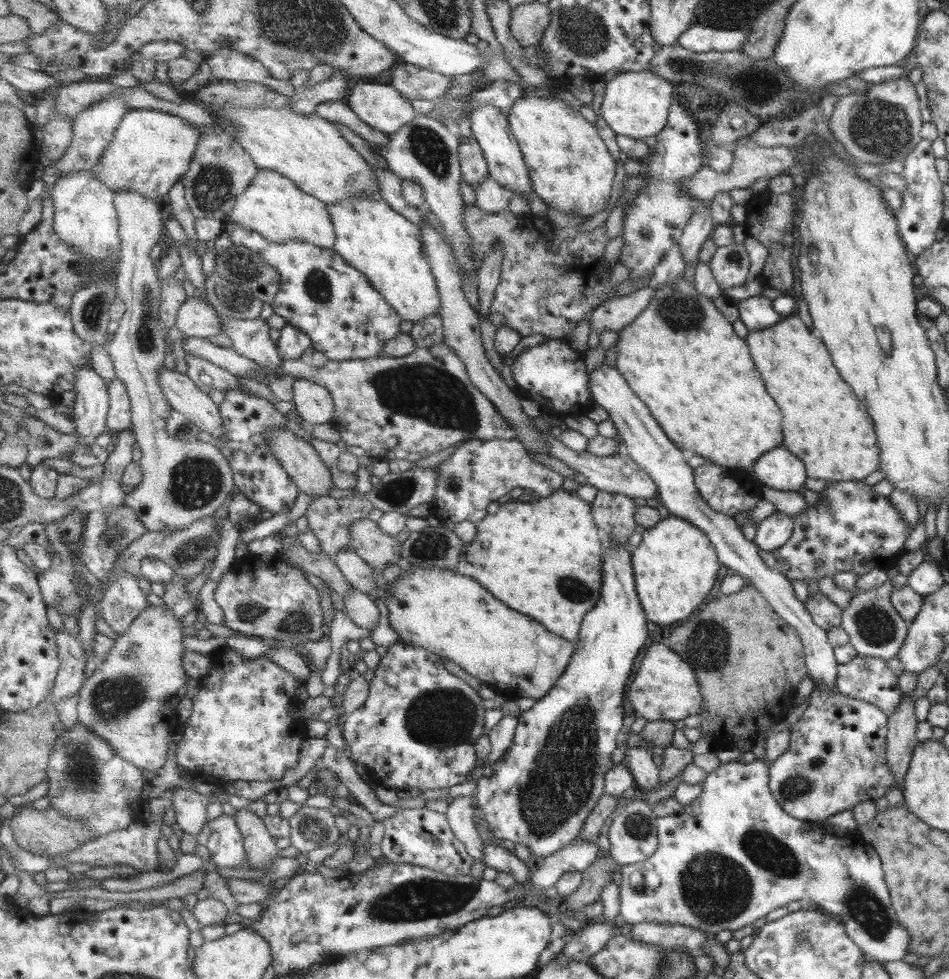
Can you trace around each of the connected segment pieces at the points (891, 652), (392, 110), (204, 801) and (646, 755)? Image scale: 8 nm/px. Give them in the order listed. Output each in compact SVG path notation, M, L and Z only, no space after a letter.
M884 582L880 587L854 591L850 603L843 610L840 627L846 631L850 644L862 657L876 657L888 661L896 658L898 649L904 644L908 622L892 606L890 600L892 590L892 583Z
M355 82L348 102L364 122L387 134L399 132L420 117L411 100L391 84Z
M179 788L168 793L167 798L176 810L179 826L188 834L199 837L209 823L210 797L194 790Z
M628 747L628 758L625 764L631 767L640 791L656 790L662 777L662 770L654 762L654 753L650 748L646 750L646 748Z

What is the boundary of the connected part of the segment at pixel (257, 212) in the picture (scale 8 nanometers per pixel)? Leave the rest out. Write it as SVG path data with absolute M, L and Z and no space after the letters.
M260 169L252 185L238 199L236 207L228 216L227 221L242 224L243 227L260 232L270 241L286 243L290 239L316 243L324 248L336 248L338 234L336 224L332 220L332 212L328 203L307 194L294 182L280 171Z

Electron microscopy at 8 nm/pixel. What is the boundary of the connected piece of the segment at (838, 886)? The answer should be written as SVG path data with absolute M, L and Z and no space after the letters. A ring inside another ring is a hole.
M751 757L722 763L713 772L707 774L707 780L703 782L704 791L702 791L700 797L697 797L696 801L685 805L682 813L660 817L656 820L657 829L659 830L658 834L660 835L660 848L658 848L658 852L644 862L628 864L621 868L621 874L623 875L623 883L621 884L623 895L622 923L629 929L643 923L689 926L689 928L704 932L704 935L716 936L723 930L740 930L748 926L748 924L756 922L758 918L764 918L766 914L775 909L785 907L792 901L805 899L811 902L812 907L835 918L843 926L847 936L860 948L864 956L876 959L876 962L902 960L902 957L908 954L909 937L897 922L889 890L884 881L884 871L879 854L870 843L855 842L848 837L831 835L828 831L824 831L821 821L803 821L784 811L782 805L774 799L772 791L768 787L768 780L770 780L768 768L769 766L764 761ZM646 874L648 876L652 874L652 876L658 878L658 886L654 888L654 892L646 892Z

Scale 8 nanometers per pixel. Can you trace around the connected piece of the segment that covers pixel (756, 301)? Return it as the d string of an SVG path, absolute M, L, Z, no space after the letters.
M760 295L736 302L739 319L744 322L750 332L767 329L783 318L774 311L772 301L772 297Z

